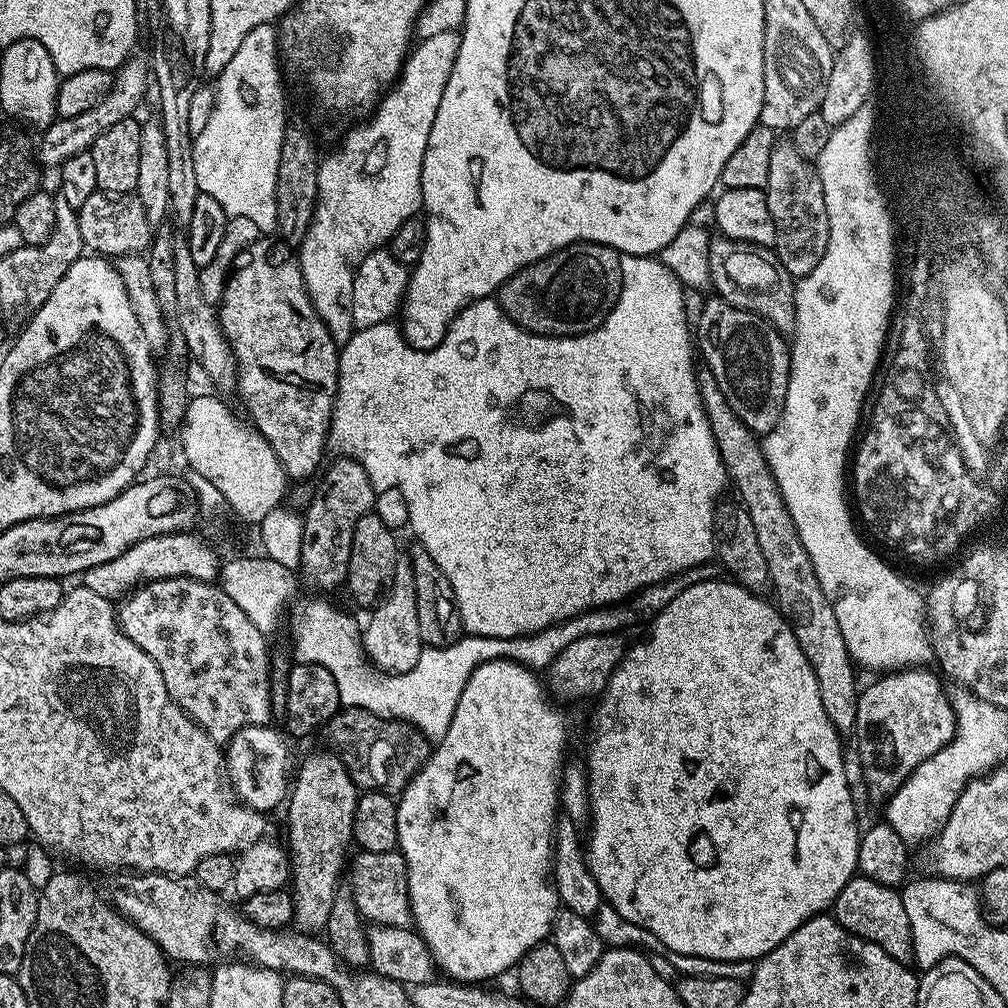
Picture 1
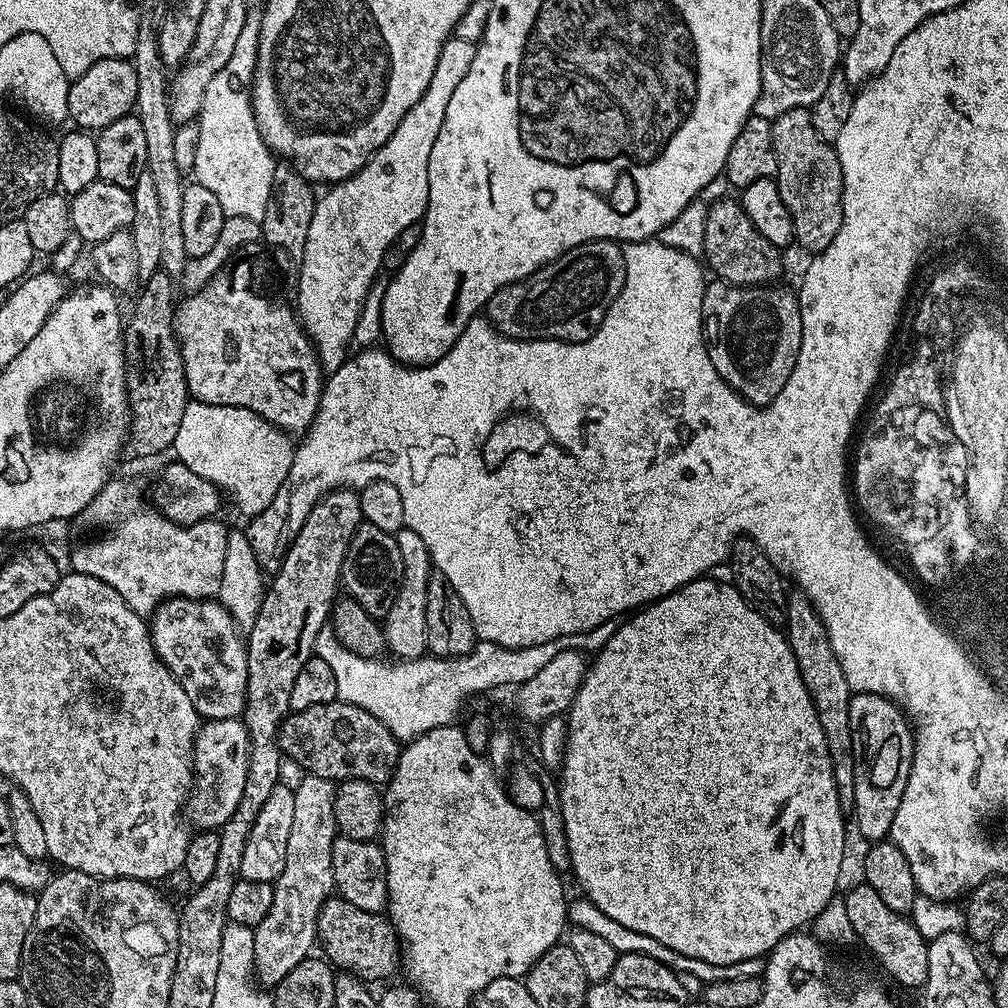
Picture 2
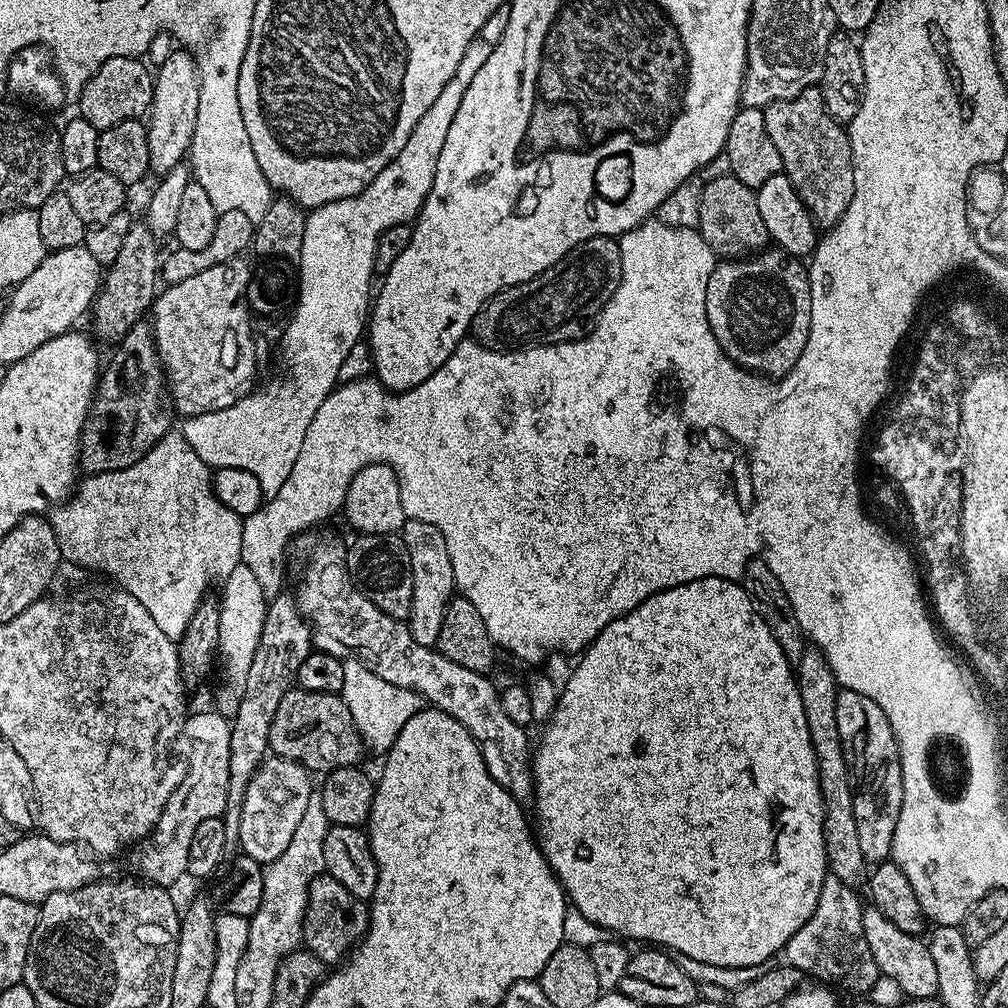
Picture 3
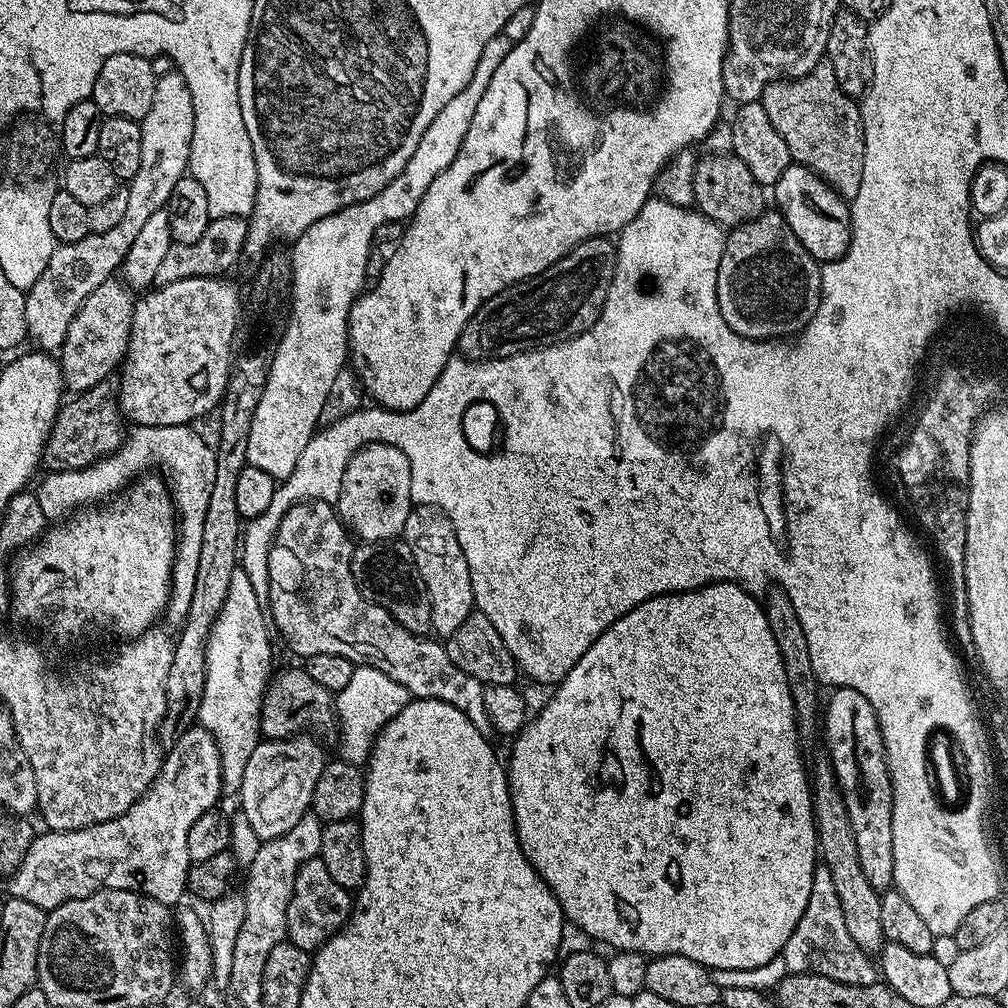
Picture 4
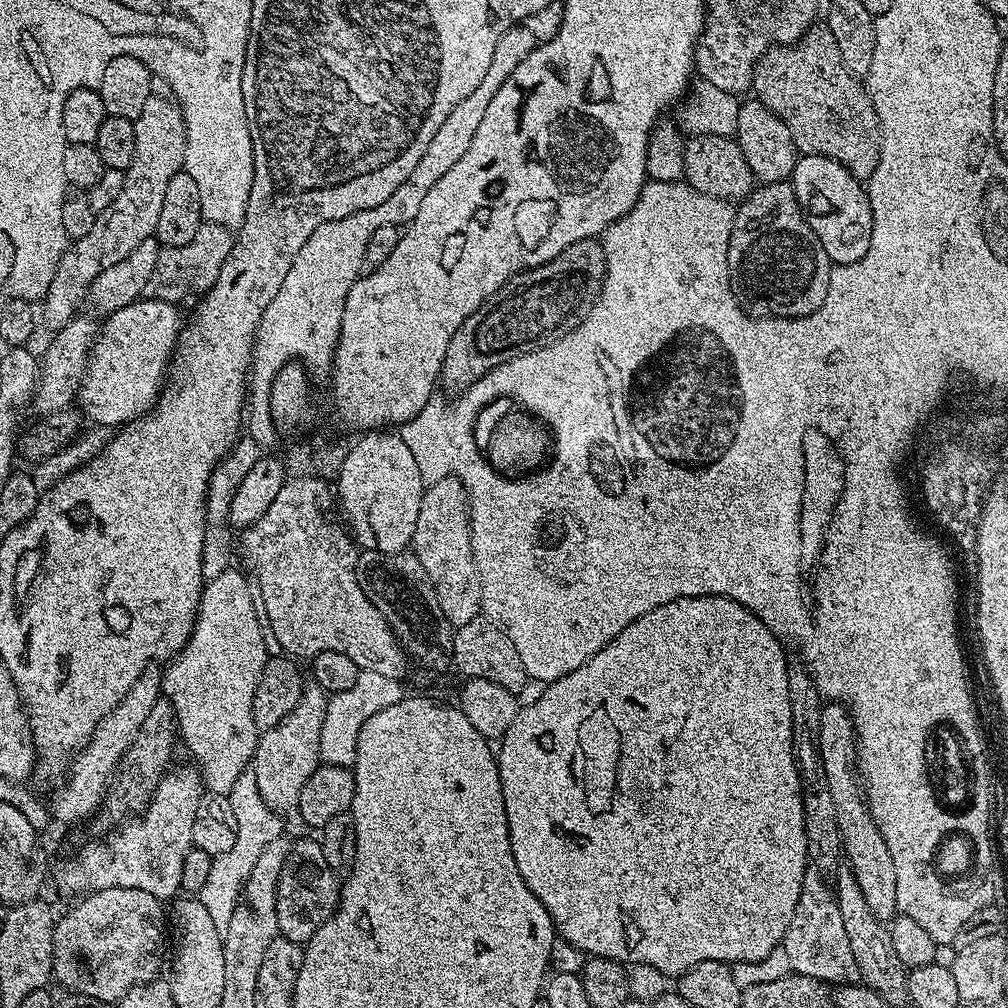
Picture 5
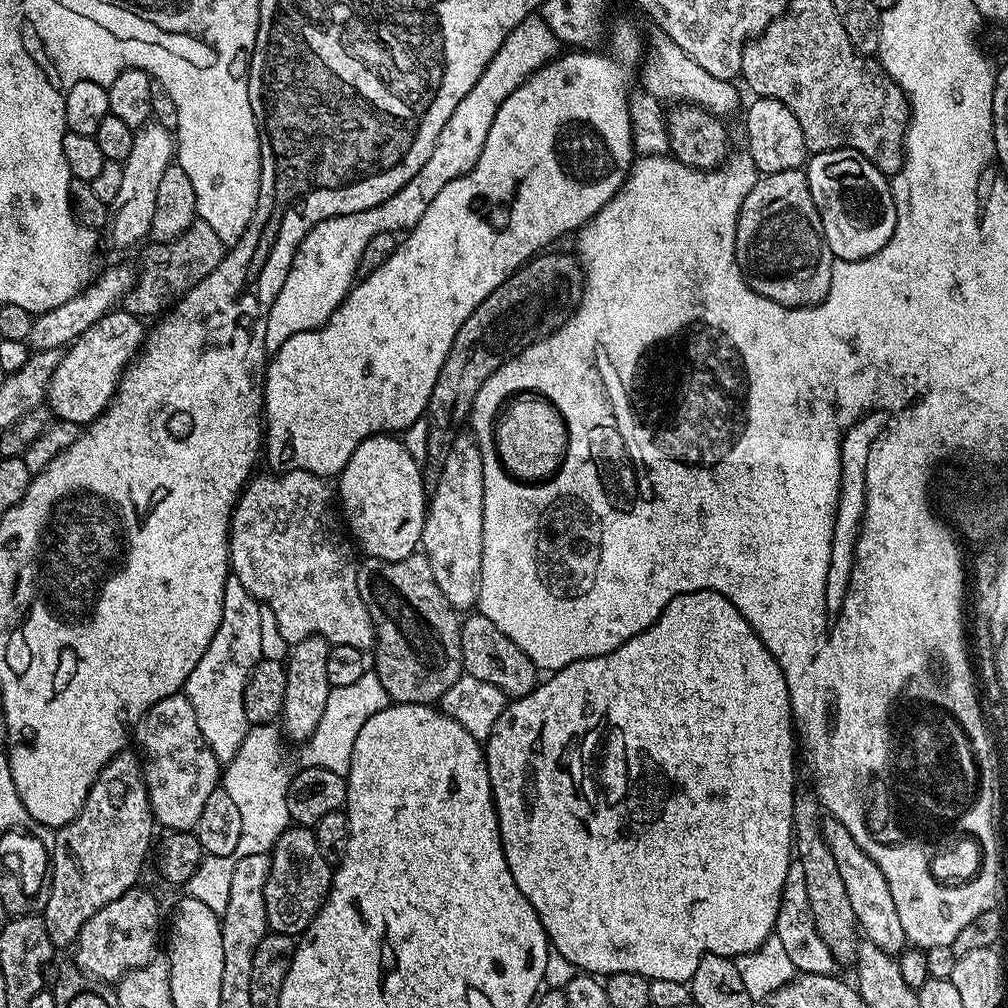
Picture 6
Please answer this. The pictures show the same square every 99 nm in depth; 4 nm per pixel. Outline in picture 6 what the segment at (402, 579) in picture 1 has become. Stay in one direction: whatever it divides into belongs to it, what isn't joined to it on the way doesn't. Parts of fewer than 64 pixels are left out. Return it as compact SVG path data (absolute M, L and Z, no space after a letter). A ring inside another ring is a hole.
M457 435L454 446L450 446L438 486L431 489L420 542L423 554L430 562L430 570L434 570L434 580L442 594L446 594L446 602L457 610L472 610L480 598L486 473L481 445L471 435L464 435Z

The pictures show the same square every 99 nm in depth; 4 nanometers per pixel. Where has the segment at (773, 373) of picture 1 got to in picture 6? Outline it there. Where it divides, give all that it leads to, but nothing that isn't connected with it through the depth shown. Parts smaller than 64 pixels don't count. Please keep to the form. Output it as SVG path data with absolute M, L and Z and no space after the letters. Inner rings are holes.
M804 168L769 172L756 181L754 190L742 202L736 227L736 261L744 280L755 292L787 308L807 308L826 298L832 281L832 251L824 237L822 218L810 194L808 174Z

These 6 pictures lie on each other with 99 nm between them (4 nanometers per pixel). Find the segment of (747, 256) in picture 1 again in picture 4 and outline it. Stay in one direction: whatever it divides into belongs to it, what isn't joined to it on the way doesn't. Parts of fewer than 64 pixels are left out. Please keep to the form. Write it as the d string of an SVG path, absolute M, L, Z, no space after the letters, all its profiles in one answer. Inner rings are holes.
M705 155L697 159L694 170L695 207L704 216L725 229L731 230L758 218L766 210L764 204L765 185L759 184L750 174L746 164L736 155L712 156Z

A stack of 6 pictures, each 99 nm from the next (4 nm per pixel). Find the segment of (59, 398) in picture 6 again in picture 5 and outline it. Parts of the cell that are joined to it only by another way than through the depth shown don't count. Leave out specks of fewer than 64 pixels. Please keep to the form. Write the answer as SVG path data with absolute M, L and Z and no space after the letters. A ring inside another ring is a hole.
M141 298L130 302L130 306L122 306L122 310L107 313L105 320L108 321L99 325L96 344L88 355L88 365L78 393L79 411L87 419L89 416L93 425L116 430L139 416L147 416L156 407L162 396L160 387L164 384L168 363L173 363L174 353L181 341L182 316L180 320L179 310L170 302Z

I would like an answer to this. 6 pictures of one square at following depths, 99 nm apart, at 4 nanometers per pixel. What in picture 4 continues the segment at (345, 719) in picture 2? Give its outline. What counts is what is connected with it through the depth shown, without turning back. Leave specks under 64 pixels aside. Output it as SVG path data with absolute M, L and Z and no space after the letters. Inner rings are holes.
M303 667L288 668L271 677L264 689L263 700L260 703L260 735L265 740L284 740L288 736L299 736L304 733L312 733L317 737L325 738L337 731L336 701L334 693L326 690L326 686L318 686L310 674L306 674Z

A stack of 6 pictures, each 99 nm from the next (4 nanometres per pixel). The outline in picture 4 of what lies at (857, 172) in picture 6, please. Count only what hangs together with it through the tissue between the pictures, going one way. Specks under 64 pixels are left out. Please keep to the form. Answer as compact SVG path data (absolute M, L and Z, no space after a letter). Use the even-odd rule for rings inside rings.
M798 163L782 170L782 178L774 185L776 204L790 230L813 258L821 262L839 260L852 242L852 213L849 201L835 192L818 174Z

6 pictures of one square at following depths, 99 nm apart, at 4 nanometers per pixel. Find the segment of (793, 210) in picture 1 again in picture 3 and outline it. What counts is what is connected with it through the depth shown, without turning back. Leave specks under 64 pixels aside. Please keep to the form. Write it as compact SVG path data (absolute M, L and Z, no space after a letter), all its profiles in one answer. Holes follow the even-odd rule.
M813 86L802 90L789 100L779 100L763 108L766 134L770 134L774 146L778 146L778 154L782 158L783 175L790 178L794 190L808 207L808 213L821 229L830 230L840 221L842 214L850 206L854 198L854 170L852 169L852 151L848 129L841 121L836 120L826 110L819 87Z

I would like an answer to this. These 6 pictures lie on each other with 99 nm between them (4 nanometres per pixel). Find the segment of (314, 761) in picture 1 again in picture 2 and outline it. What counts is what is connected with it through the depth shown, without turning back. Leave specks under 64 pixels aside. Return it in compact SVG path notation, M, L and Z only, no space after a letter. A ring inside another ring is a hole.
M305 775L303 779L304 781L298 786L295 785L294 788L294 823L290 825L290 842L286 842L286 866L282 866L282 874L272 884L274 902L270 905L270 914L266 914L266 918L262 918L262 922L258 922L254 930L255 975L259 983L268 990L275 989L276 984L282 982L282 978L286 978L290 970L294 970L294 966L298 966L313 955L318 944L316 939L318 914L334 892L332 851L338 835L334 818L336 784L317 776Z

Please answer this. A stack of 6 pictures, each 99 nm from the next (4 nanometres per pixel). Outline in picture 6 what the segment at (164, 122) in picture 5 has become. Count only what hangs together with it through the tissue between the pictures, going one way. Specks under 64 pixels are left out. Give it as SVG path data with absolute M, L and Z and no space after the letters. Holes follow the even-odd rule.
M149 122L134 132L134 146L130 146L130 154L122 162L122 186L118 190L118 198L110 205L110 219L106 235L120 248L128 248L147 237L152 231L154 220L154 202L158 198L158 185L166 166L174 163L178 152L178 144L174 132L164 126Z

